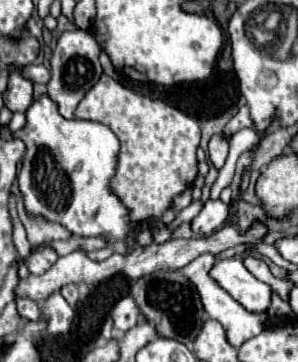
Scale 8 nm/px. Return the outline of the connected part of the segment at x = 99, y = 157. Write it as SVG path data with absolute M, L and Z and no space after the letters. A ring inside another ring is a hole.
M42 94L26 110L26 124L16 132L16 136L26 144L26 154L18 174L18 188L28 216L48 218L48 222L58 222L78 236L102 234L110 242L124 242L132 230L138 230L124 204L110 190L110 178L116 170L118 138L108 126L78 118L66 120L56 110L56 102L52 102L48 94ZM40 152L50 166L46 170L46 180L36 184L34 162Z

